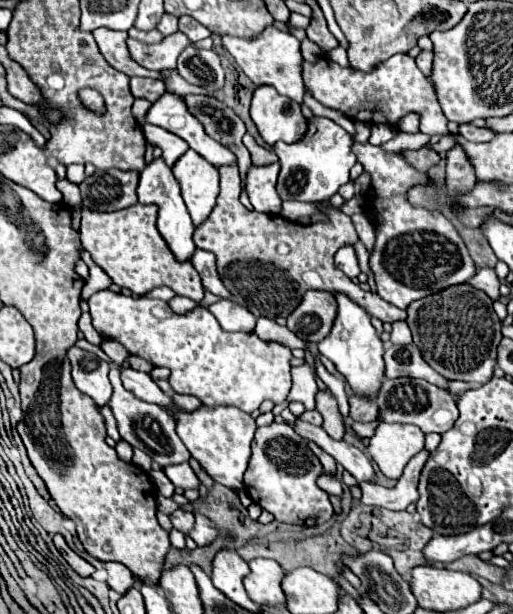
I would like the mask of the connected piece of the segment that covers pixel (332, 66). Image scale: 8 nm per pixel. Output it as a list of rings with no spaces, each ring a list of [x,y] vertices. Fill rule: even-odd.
[[[396,54],[384,62],[380,62],[374,70],[362,72],[354,70],[352,66],[338,66],[328,56],[320,56],[316,62],[302,62],[302,80],[304,88],[316,98],[320,104],[342,112],[350,120],[366,122],[366,124],[390,124],[396,126],[406,114],[414,112],[420,116],[420,132],[424,134],[448,134],[446,116],[440,110],[436,100],[436,92],[430,80],[418,70],[414,58],[408,54]]]

